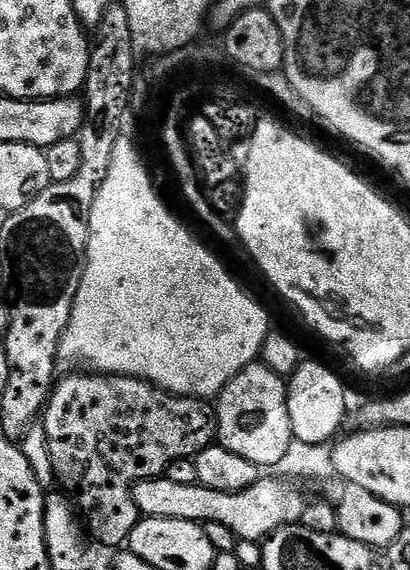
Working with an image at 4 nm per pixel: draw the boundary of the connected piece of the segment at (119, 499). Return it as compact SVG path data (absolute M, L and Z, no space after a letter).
M77 373L81 374L69 374L54 385L43 409L43 429L49 445L53 477L59 486L61 482L60 489L73 499L83 515L92 541L94 538L105 546L124 547L139 520L133 487L146 478L162 477L175 460L194 459L203 448L214 445L217 438L215 410L208 401L170 394L142 378L126 374Z

